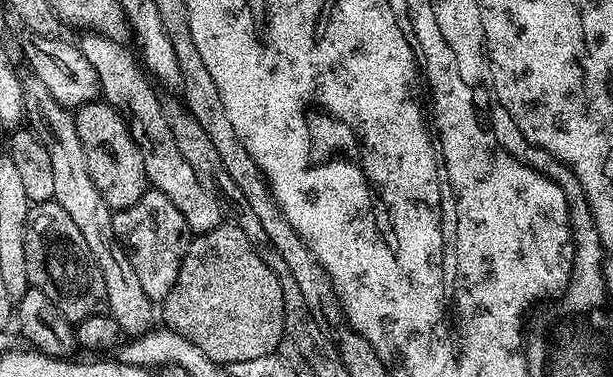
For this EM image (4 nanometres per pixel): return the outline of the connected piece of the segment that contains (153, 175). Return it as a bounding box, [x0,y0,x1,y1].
[81,34,224,234]

